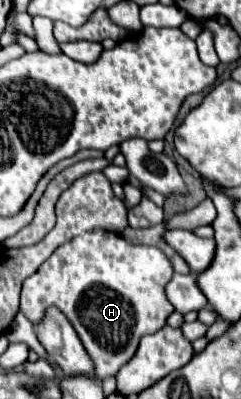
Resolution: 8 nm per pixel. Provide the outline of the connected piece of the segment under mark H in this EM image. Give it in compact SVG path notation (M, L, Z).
M85 232L85 236L77 236L71 242L57 248L53 256L49 256L49 260L45 260L45 264L41 264L41 268L23 282L21 312L27 316L33 328L37 328L47 308L57 306L57 310L63 312L65 318L71 322L85 350L93 358L97 376L105 380L107 376L115 376L119 368L133 358L141 336L161 330L167 318L175 312L173 304L169 304L165 296L165 284L171 278L173 266L159 248L129 244L113 232Z

